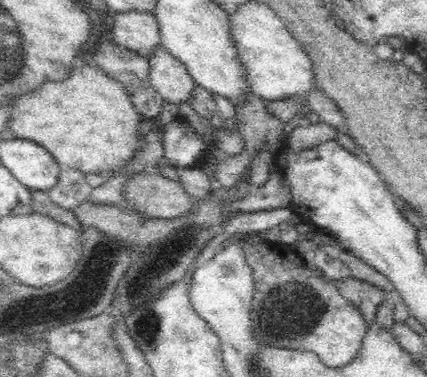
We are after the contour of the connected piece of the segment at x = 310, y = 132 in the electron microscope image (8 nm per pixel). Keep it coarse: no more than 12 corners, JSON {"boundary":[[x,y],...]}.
{"boundary":[[303,123],[287,137],[291,151],[337,141],[329,123]]}

